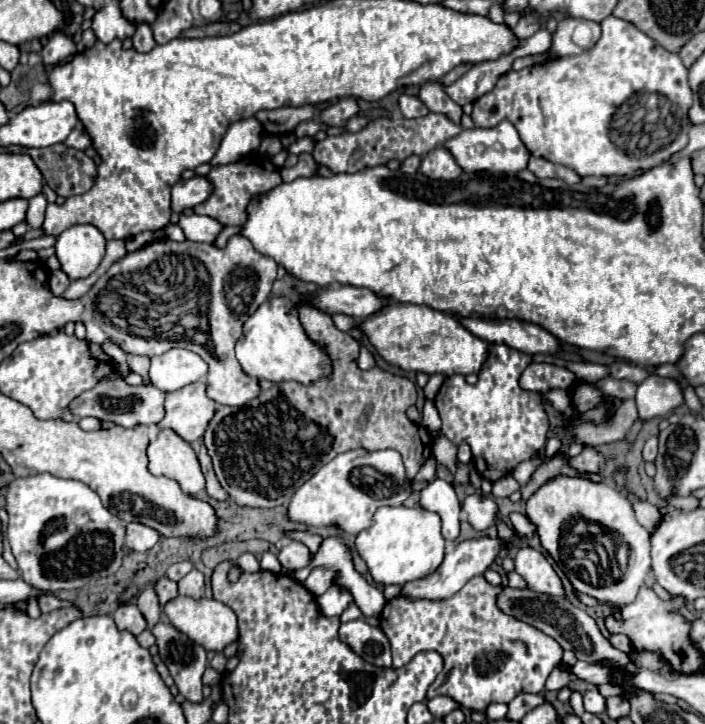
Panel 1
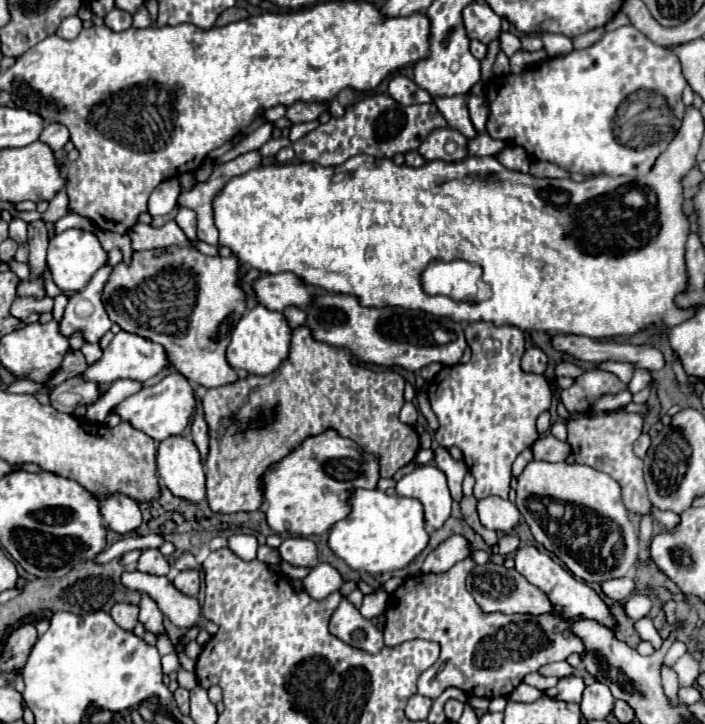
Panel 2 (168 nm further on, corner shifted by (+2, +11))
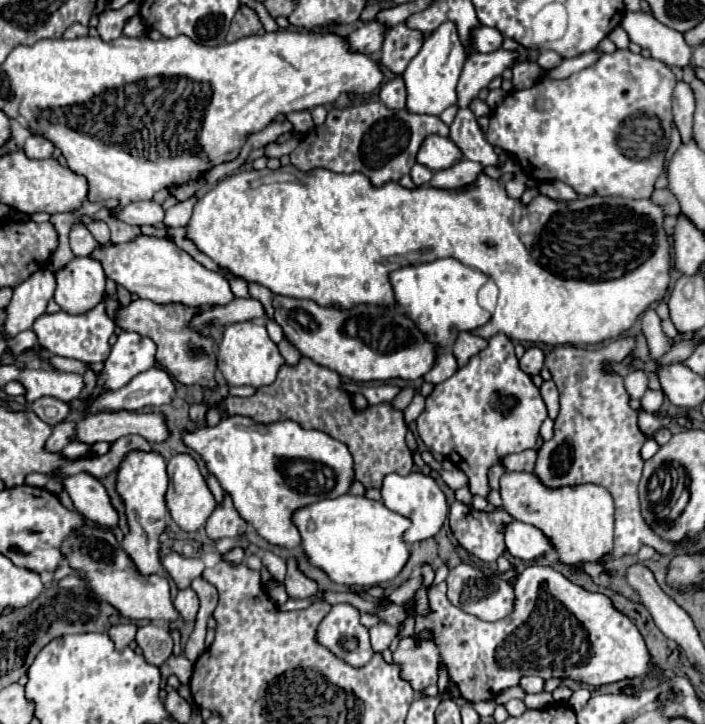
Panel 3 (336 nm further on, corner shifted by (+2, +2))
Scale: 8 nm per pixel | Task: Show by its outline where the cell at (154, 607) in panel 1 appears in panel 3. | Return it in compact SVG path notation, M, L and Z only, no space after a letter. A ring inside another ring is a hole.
M147 623L137 631L137 645L143 649L143 655L149 663L161 667L173 651L173 639L169 631L165 631L157 623Z

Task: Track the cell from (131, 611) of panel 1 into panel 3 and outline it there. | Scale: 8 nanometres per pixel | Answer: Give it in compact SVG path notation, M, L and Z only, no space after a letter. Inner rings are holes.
M123 623L123 625L115 625L113 629L109 629L109 637L113 639L117 649L127 647L135 639L135 633L137 633L135 623Z

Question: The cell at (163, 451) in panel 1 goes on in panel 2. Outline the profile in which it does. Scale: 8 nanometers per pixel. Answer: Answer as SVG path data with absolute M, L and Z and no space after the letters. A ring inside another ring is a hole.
M169 436L157 450L159 476L173 496L191 504L205 500L205 472L197 446L183 436Z

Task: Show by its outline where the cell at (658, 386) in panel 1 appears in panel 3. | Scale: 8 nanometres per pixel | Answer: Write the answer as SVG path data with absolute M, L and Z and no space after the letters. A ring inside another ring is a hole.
M631 371L627 377L625 377L625 387L627 387L627 393L633 397L633 399L641 399L645 389L647 389L647 373L645 371Z

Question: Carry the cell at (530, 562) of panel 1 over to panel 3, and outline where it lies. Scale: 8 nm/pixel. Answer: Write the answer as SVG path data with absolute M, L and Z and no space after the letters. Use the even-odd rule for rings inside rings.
M531 565L523 573L519 573L515 589L517 589L515 611L501 621L483 623L481 619L465 613L463 609L457 609L447 599L445 581L439 585L429 585L427 587L429 613L419 615L415 607L409 607L407 617L415 619L415 633L427 631L431 633L431 637L419 639L415 635L405 635L399 639L399 645L393 653L393 661L401 665L401 677L409 679L413 689L421 693L429 685L437 685L439 669L447 667L449 681L459 689L461 697L465 701L479 703L479 701L493 701L501 691L519 685L521 677L525 675L539 675L543 679L563 677L599 687L605 683L639 677L649 671L649 651L645 647L641 633L623 613L619 613L613 607L609 597L601 593L589 593L583 587L565 579L559 571L541 565Z

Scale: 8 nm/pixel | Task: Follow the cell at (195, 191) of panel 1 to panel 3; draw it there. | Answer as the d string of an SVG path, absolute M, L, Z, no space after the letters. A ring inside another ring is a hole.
M139 201L139 203L129 203L123 211L117 213L119 221L125 221L129 225L157 225L163 223L165 209L157 201Z

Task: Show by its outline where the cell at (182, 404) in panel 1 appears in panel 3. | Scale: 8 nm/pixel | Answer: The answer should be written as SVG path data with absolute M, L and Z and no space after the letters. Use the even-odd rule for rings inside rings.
M115 411L115 413L97 413L77 421L75 439L85 443L97 443L97 441L113 443L129 433L137 433L151 443L163 443L171 435L165 413L161 411L149 411L149 413Z

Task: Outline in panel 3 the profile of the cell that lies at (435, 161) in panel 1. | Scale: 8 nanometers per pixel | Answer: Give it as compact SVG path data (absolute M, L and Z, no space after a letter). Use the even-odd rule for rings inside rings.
M429 135L417 153L417 161L431 171L441 171L453 167L457 161L463 161L463 157L461 149L457 149L449 137Z

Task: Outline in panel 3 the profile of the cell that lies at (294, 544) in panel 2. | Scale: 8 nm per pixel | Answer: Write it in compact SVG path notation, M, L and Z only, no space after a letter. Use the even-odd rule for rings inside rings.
M293 557L287 559L287 577L285 577L285 589L289 593L289 597L297 597L297 599L303 599L303 597L311 597L317 593L317 583L309 577L305 577L301 571L299 571L299 565Z

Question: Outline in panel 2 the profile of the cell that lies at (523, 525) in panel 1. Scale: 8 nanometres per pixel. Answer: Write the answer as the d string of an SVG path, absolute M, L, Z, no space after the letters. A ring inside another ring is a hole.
M473 322L465 328L465 338L467 338L467 344L473 348L471 360L467 364L455 364L455 366L443 368L431 380L427 390L431 410L435 412L439 422L435 440L443 448L457 446L463 452L463 460L469 472L475 476L475 492L473 492L475 498L479 500L487 496L507 498L509 482L511 482L511 464L525 448L529 448L539 438L535 420L541 412L549 410L553 396L545 376L527 374L521 370L519 362L525 352L525 336L519 328Z

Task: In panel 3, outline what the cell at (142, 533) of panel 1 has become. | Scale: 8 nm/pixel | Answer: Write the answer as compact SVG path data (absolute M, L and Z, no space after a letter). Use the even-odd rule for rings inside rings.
M79 473L63 479L63 487L71 495L75 509L89 521L113 529L119 525L119 513L111 503L111 497L101 481L87 473Z

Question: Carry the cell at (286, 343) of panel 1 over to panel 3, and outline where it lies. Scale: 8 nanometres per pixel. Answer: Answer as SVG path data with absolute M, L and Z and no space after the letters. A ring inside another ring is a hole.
M243 321L243 323L233 323L225 329L223 341L219 343L217 367L231 385L251 385L255 389L263 387L263 385L271 385L283 363L285 363L285 359L281 357L277 345L269 339L263 323Z

